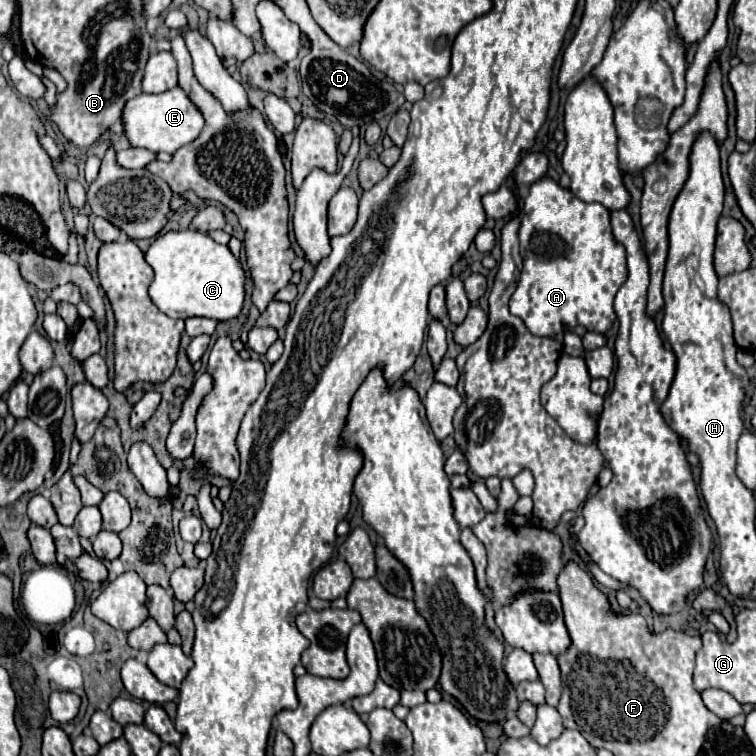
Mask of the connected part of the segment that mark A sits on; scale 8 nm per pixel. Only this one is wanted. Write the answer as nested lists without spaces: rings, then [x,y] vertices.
[[[542,177],[528,189],[518,235],[524,269],[510,299],[510,313],[520,317],[530,333],[536,333],[538,337],[556,337],[566,327],[576,325],[582,325],[588,331],[606,333],[616,321],[616,313],[612,309],[614,295],[628,279],[626,251],[620,243],[616,243],[612,235],[610,211],[600,203],[584,203],[582,199],[572,195],[570,189],[560,187],[550,177]]]

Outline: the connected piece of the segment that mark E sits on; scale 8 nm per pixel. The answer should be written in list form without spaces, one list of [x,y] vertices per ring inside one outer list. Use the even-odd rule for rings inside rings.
[[[178,85],[174,89],[168,89],[160,95],[140,93],[138,97],[130,99],[122,111],[124,115],[124,129],[126,137],[134,147],[144,147],[150,151],[166,151],[176,153],[176,149],[192,143],[200,131],[204,129],[204,117],[196,105],[188,99],[184,89]]]

